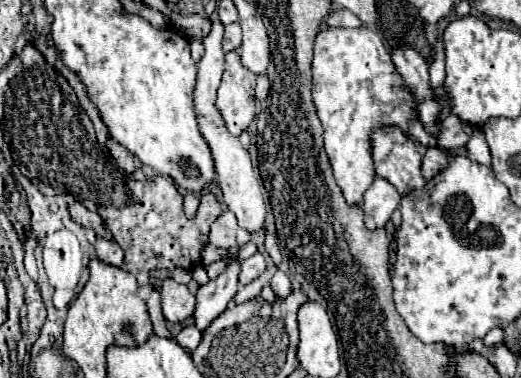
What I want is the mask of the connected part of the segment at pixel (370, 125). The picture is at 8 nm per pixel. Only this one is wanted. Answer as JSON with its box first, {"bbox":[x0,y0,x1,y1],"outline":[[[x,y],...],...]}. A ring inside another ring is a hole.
{"bbox":[313,26,419,206],"outline":[[[367,26],[359,28],[323,28],[315,38],[313,48],[313,102],[317,108],[317,116],[325,130],[325,152],[333,166],[333,176],[351,206],[363,204],[363,196],[367,188],[375,180],[375,162],[371,156],[371,134],[379,128],[399,128],[405,136],[409,136],[411,120],[419,120],[415,94],[407,88],[405,80],[397,74],[395,64],[387,48],[383,46],[379,34]]]}

